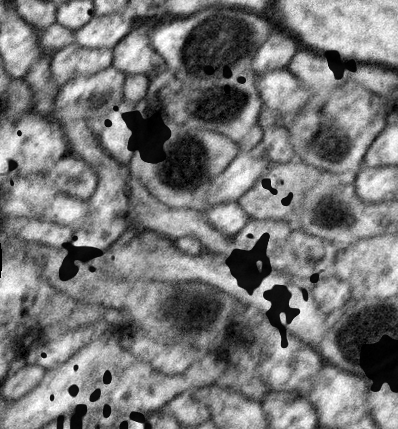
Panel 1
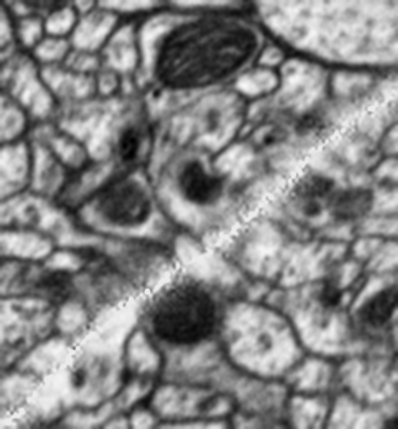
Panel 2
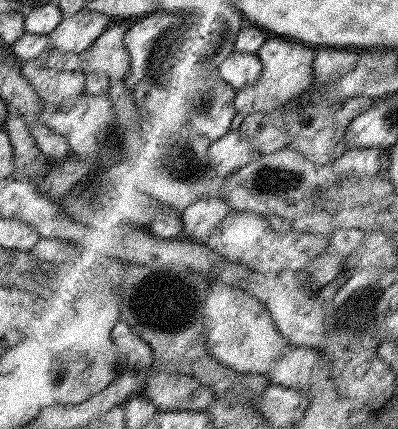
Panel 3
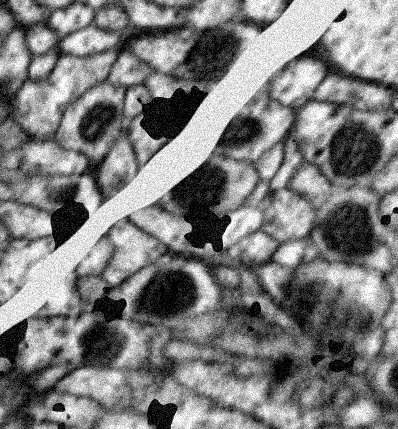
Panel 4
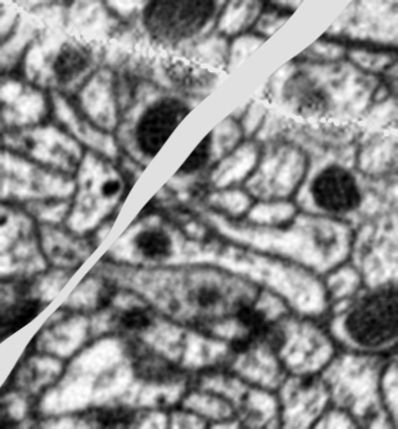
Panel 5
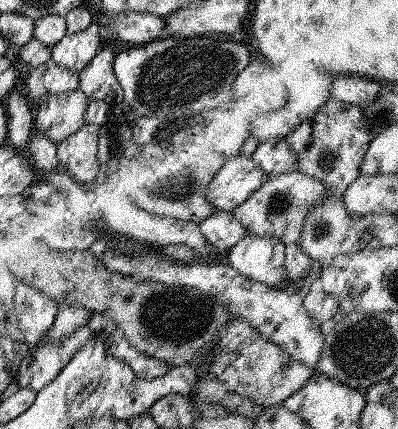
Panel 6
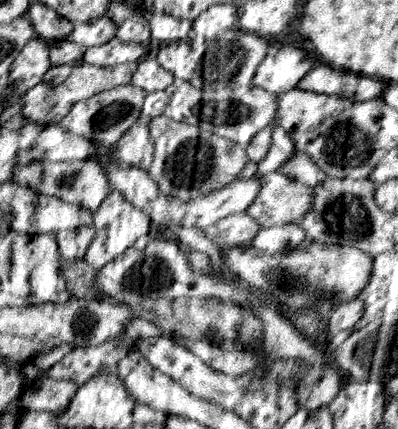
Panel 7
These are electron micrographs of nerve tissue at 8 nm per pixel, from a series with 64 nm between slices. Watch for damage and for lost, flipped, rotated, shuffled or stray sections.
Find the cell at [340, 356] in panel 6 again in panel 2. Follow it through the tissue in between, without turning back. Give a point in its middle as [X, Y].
[385, 299]

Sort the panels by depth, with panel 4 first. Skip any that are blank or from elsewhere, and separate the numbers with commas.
4, 7, 5, 1, 6, 3, 2

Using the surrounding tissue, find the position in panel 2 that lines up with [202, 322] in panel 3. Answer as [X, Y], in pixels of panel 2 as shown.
[225, 334]

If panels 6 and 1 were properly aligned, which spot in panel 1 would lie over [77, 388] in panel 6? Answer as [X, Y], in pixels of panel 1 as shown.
[89, 370]

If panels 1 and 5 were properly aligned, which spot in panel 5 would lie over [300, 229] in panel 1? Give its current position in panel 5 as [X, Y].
[306, 210]

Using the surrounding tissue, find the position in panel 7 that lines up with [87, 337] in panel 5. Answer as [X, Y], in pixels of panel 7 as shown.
[94, 359]

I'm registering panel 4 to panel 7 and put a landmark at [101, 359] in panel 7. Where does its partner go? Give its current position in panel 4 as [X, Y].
[122, 381]

